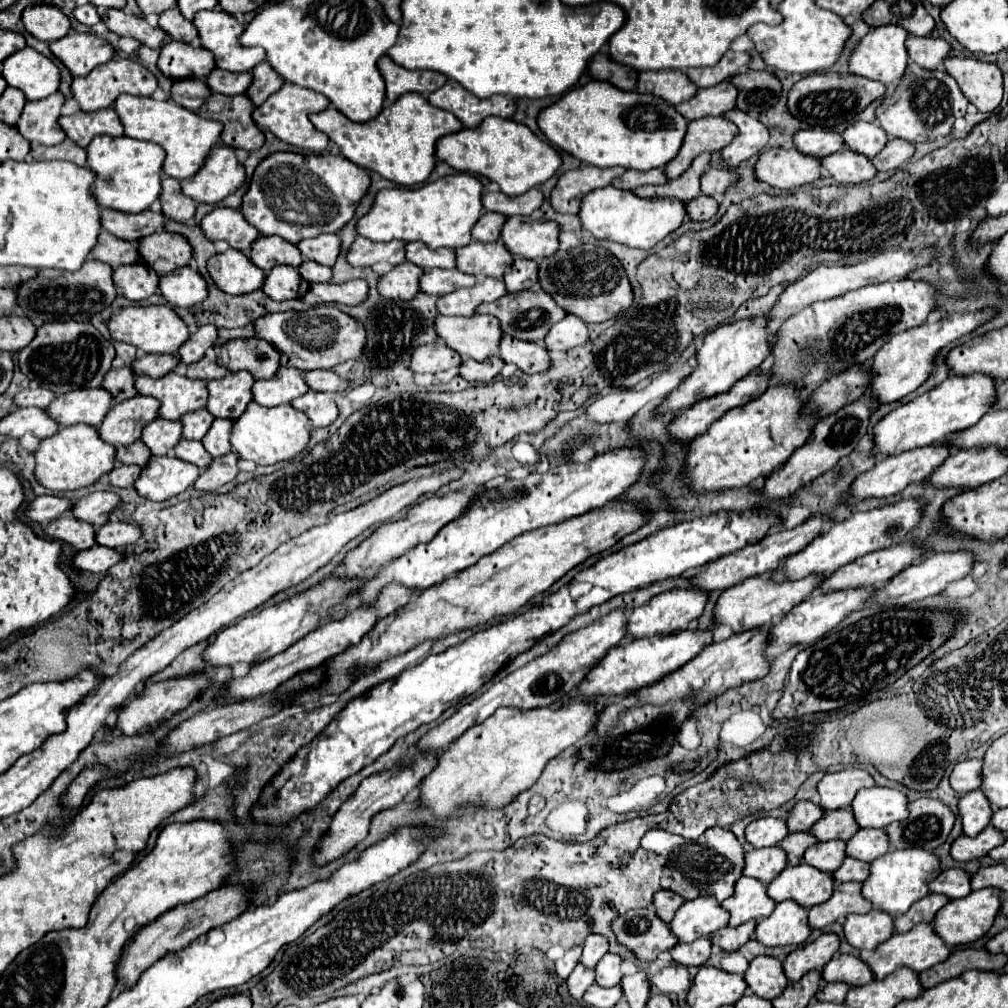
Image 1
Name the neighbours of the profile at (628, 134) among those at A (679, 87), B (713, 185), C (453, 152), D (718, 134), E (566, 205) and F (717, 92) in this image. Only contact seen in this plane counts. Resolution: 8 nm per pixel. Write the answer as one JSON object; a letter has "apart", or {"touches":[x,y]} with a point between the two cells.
{"A":{"touches":[655,96]},"B":"apart","C":{"touches":[551,145]},"D":{"touches":[679,147]},"E":{"touches":[605,167]},"F":{"touches":[680,114]}}

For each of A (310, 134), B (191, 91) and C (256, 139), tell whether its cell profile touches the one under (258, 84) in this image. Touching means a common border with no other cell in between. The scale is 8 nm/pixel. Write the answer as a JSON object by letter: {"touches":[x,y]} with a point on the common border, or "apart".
{"A":{"touches":[270,94]},"B":"apart","C":{"touches":[249,100]}}

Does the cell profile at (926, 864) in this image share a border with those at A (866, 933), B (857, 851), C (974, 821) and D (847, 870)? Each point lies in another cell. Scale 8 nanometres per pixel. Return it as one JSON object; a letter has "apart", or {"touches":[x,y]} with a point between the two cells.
{"A":{"touches":[883,912]},"B":{"touches":[879,856]},"C":"apart","D":{"touches":[867,875]}}

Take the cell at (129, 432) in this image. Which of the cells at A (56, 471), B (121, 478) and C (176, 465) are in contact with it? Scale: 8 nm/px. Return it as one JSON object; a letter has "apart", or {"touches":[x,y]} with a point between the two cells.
{"A":{"touches":[104,440]},"B":"apart","C":"apart"}

